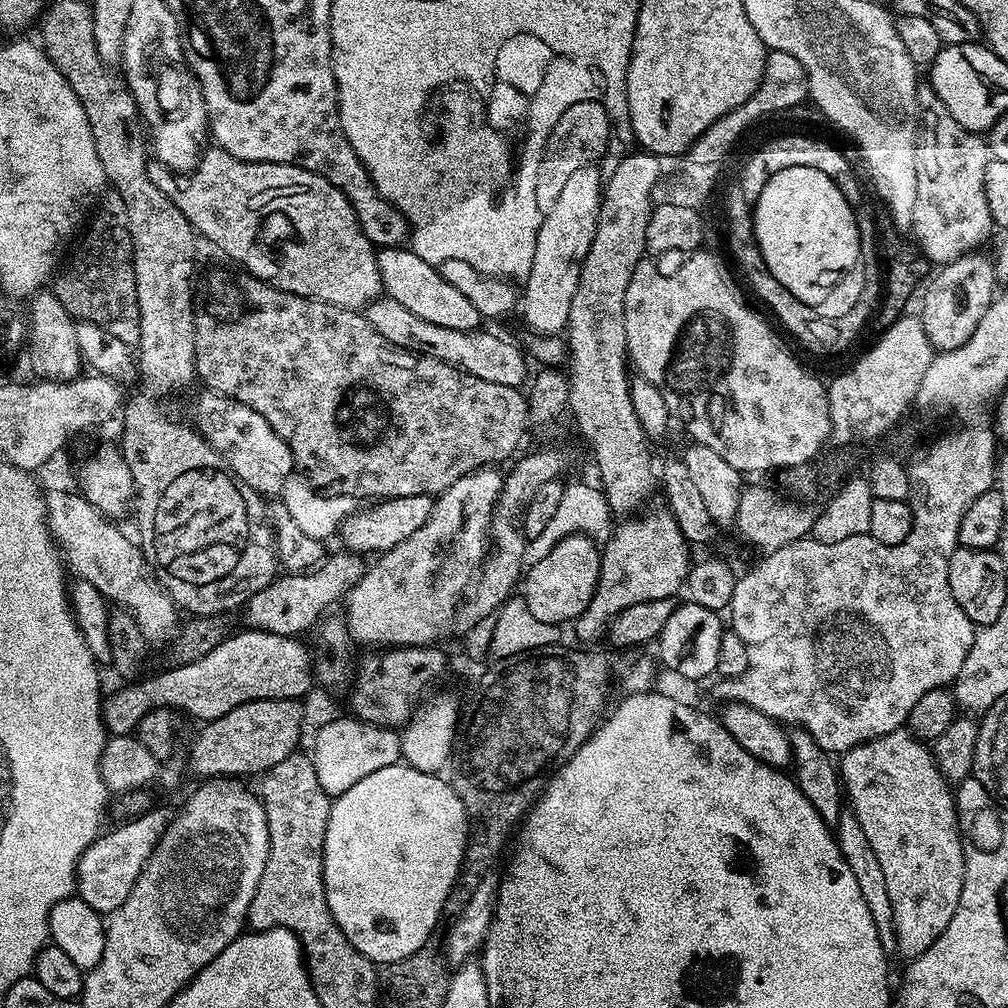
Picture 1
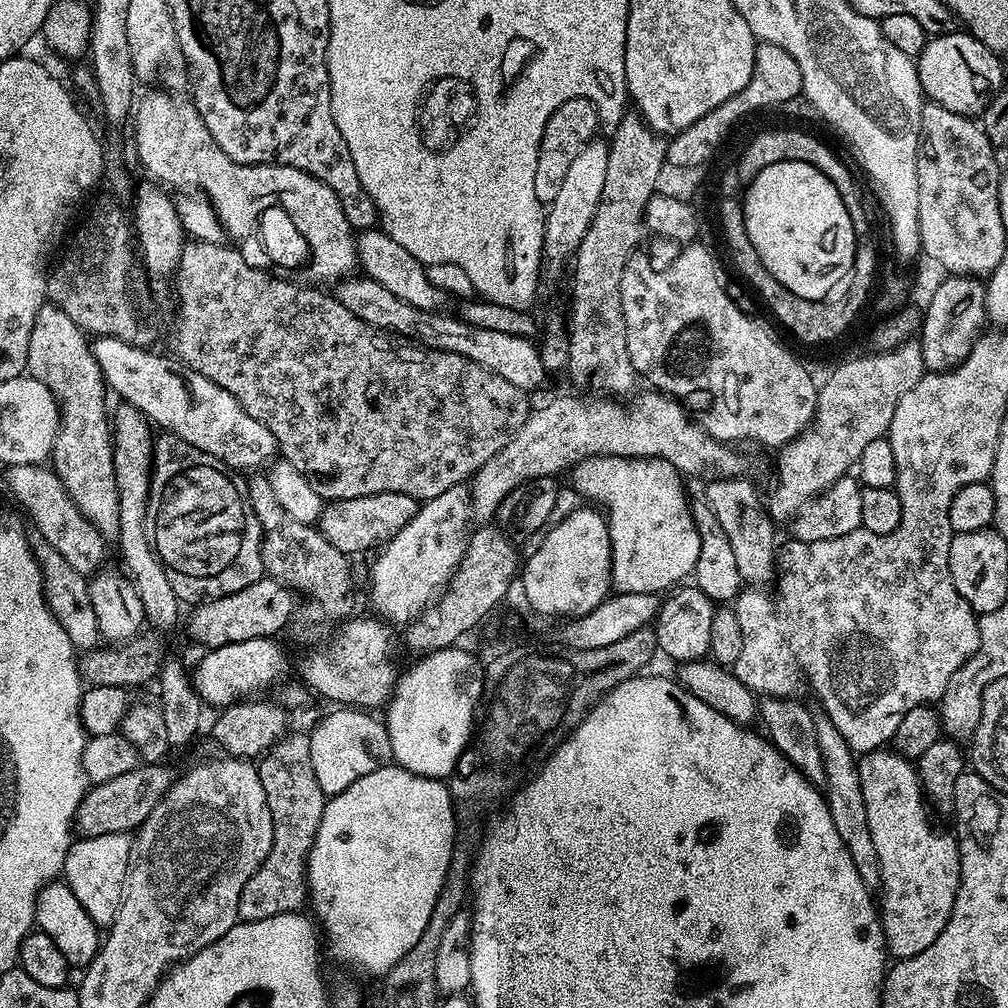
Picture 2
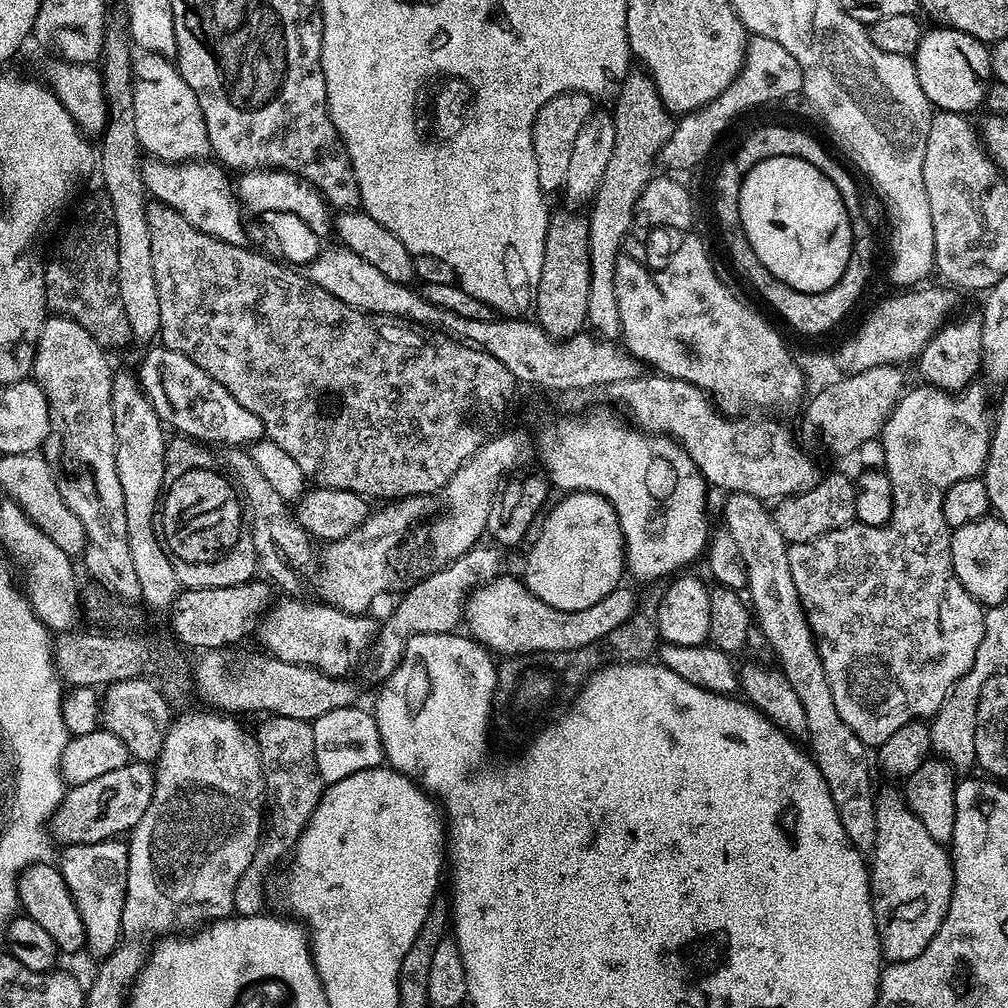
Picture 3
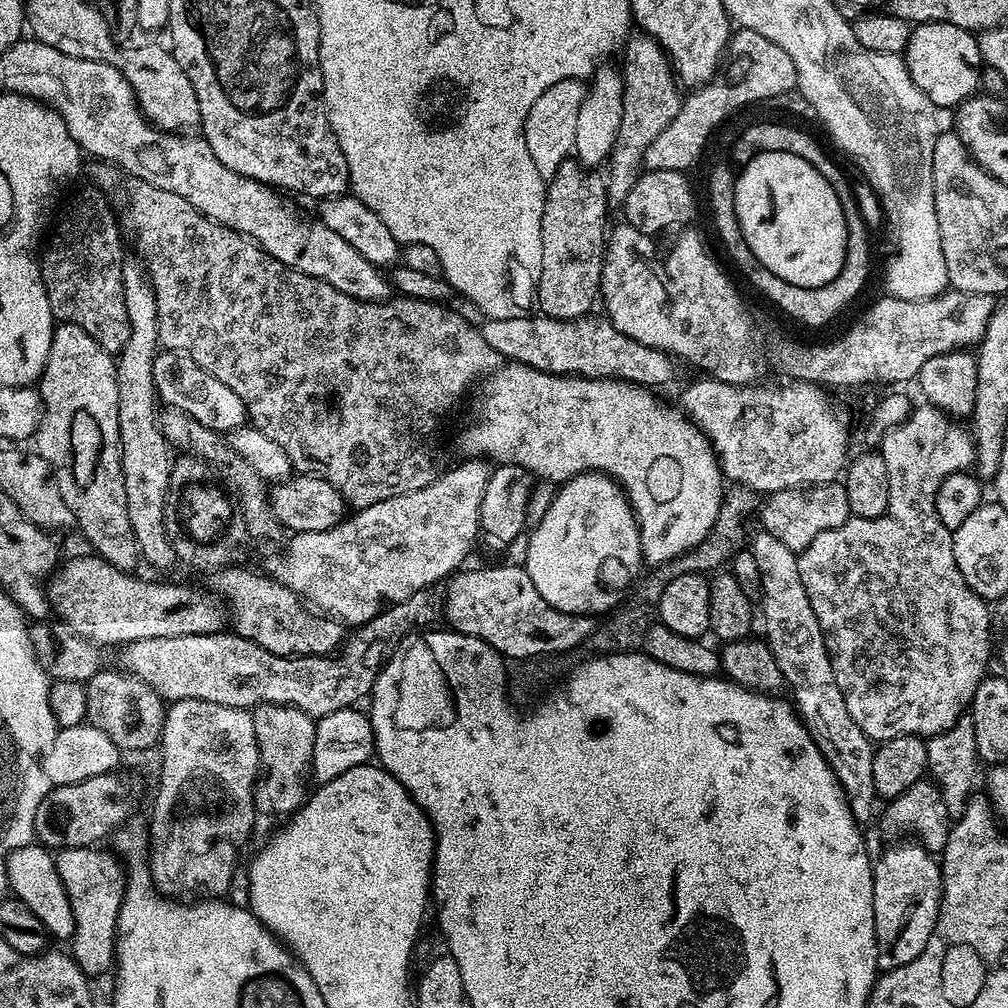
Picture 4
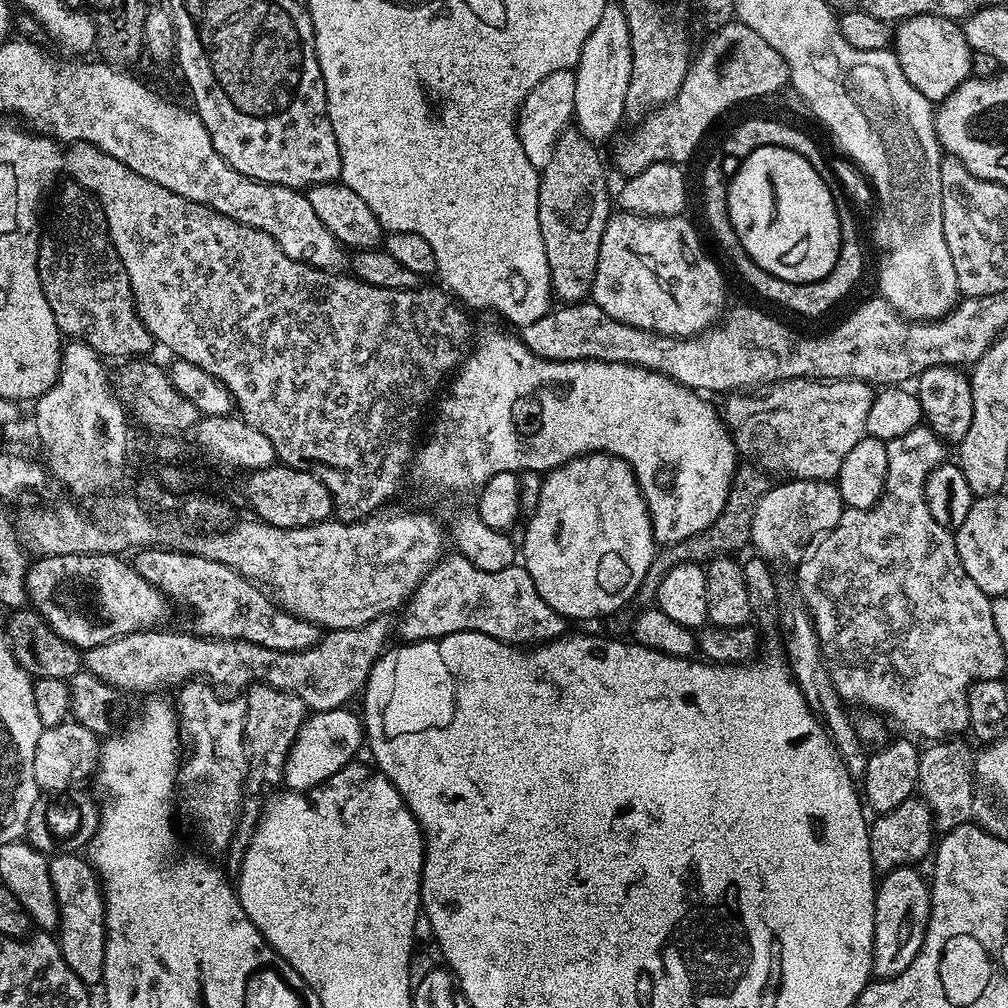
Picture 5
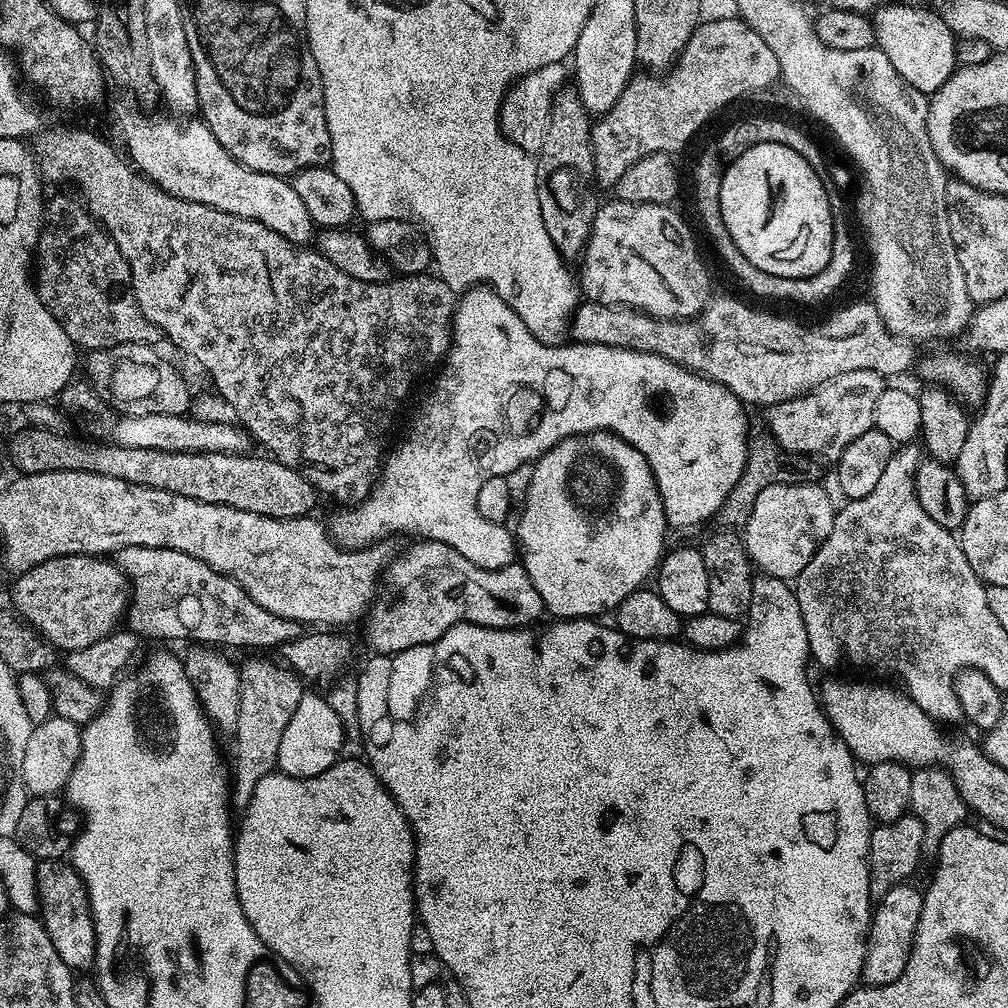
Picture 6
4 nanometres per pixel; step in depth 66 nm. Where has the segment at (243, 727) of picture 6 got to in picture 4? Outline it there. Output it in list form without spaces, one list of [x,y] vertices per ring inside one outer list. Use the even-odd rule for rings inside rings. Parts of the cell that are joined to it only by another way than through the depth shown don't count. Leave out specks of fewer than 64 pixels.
[[[259,704],[252,712],[254,734],[260,750],[256,807],[268,816],[291,817],[310,795],[308,780],[314,754],[316,720],[289,704]]]

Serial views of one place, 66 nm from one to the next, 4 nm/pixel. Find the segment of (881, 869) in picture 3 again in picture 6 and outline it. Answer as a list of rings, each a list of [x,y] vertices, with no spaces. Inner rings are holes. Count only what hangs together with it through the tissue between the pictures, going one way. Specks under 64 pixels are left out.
[[[905,882],[891,888],[875,905],[872,923],[868,925],[868,949],[864,955],[862,980],[865,985],[889,984],[897,980],[902,970],[906,970],[923,901],[923,891],[919,887],[916,889],[912,882]]]

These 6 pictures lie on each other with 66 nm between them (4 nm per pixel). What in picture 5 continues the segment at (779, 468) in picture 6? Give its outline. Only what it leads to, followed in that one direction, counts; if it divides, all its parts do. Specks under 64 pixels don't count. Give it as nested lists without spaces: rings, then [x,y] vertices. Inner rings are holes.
[[[737,467],[736,473],[732,475],[732,488],[726,498],[726,506],[722,506],[722,514],[714,518],[714,522],[706,530],[694,534],[690,538],[682,538],[682,542],[661,547],[652,560],[650,570],[646,570],[646,578],[642,578],[642,586],[638,586],[634,597],[635,603],[640,606],[648,606],[653,603],[658,594],[658,586],[662,586],[662,578],[674,566],[679,564],[707,565],[708,561],[716,559],[717,556],[736,554],[739,548],[748,548],[752,539],[752,527],[754,526],[754,513],[758,511],[758,502],[762,494],[766,494],[770,487],[769,473],[755,467]]]

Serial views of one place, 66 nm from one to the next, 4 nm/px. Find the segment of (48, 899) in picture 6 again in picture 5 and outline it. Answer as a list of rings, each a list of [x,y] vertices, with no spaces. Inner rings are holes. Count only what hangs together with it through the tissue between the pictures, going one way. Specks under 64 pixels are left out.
[[[62,852],[53,855],[48,862],[50,878],[56,891],[56,901],[60,903],[58,943],[66,962],[78,974],[80,981],[89,986],[99,985],[104,978],[108,934],[102,881],[97,876],[96,869],[85,857],[83,860],[72,852]]]

